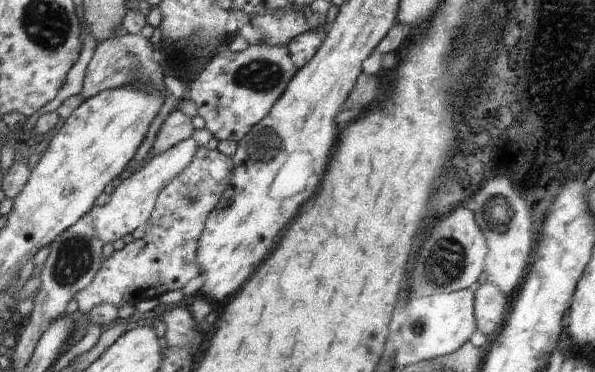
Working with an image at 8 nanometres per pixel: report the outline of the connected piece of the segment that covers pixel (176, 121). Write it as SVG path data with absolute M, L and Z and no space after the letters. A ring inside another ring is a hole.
M177 108L172 111L156 133L155 141L149 151L148 159L165 154L180 142L195 134L193 120Z

